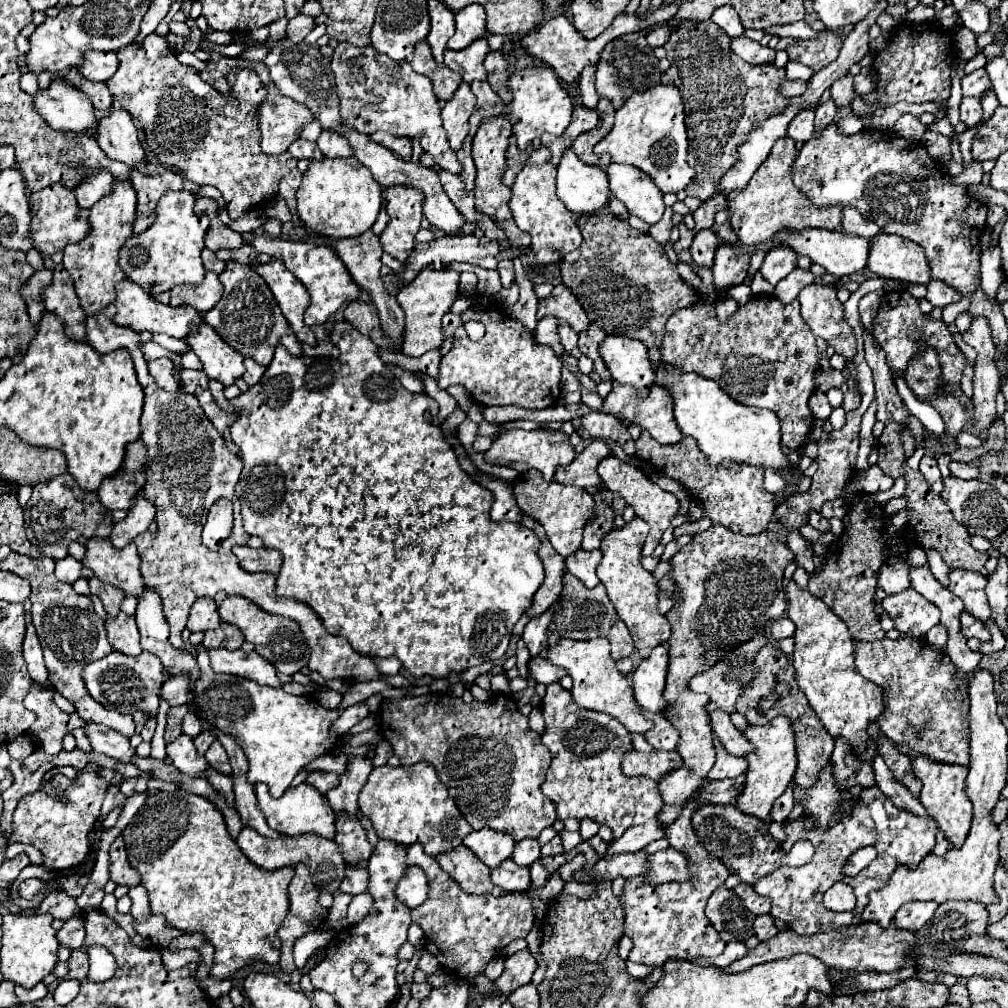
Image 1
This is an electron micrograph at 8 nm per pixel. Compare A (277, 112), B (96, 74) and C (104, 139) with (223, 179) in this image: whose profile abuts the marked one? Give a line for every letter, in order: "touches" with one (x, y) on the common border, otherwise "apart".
A: touches (256, 114)
B: touches (117, 66)
C: touches (128, 114)

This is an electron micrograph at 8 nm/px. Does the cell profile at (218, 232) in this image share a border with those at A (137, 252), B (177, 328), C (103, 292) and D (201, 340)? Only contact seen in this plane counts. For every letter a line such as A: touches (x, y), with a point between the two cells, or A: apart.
A: touches (206, 232)
B: apart
C: apart
D: apart

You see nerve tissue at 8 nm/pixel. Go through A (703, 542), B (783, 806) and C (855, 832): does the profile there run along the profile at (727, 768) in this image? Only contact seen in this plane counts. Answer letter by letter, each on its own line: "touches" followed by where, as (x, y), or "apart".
A: touches (715, 756)
B: apart
C: apart

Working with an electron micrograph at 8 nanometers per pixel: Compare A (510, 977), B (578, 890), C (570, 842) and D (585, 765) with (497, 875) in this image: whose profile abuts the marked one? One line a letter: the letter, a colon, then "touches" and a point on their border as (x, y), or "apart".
A: apart
B: apart
C: apart
D: apart

